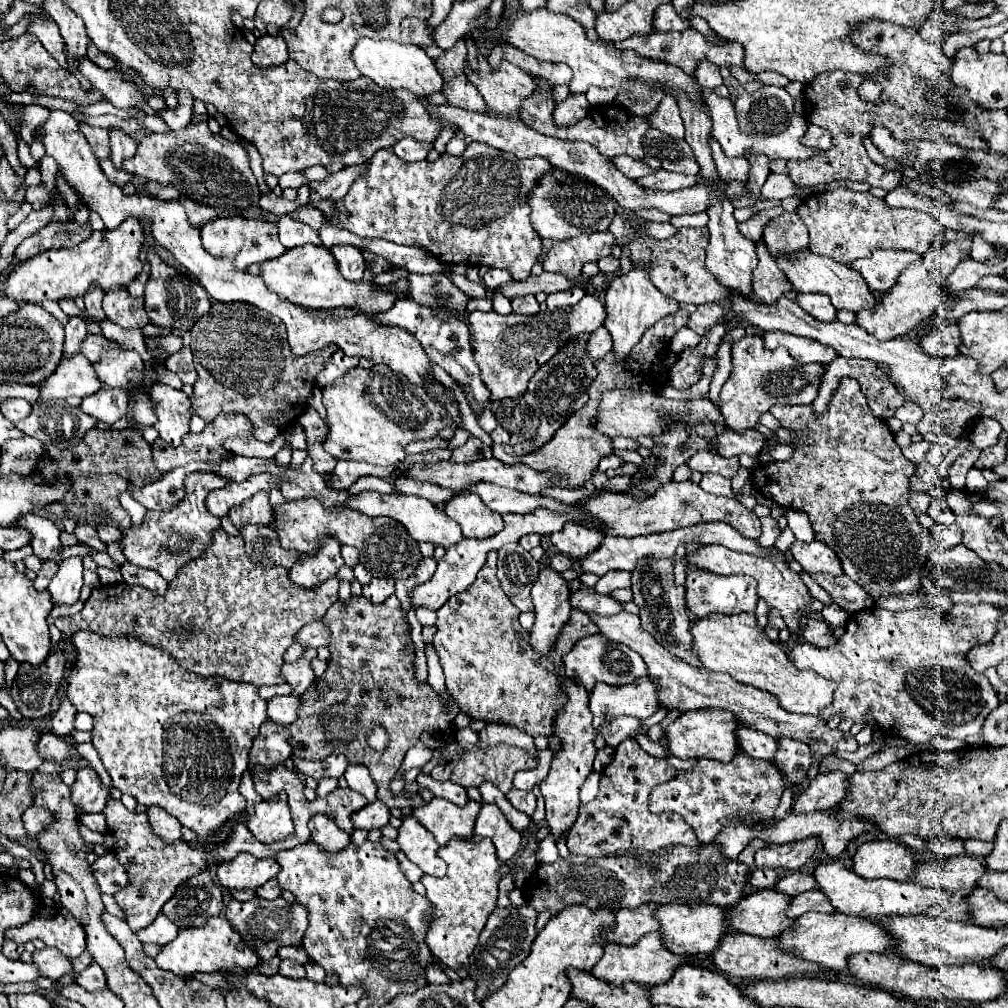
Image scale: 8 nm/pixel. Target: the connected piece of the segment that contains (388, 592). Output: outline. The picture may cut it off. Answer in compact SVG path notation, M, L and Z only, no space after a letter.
M371 579L367 585L363 585L363 595L371 601L371 603L383 603L387 597L391 597L395 593L395 585L393 581L385 581L385 579Z

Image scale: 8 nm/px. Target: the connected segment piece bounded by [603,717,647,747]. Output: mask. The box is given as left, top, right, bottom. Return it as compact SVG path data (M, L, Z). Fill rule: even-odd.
M621 717L619 721L615 721L603 729L603 737L609 747L617 747L621 741L633 737L635 733L647 733L647 729L639 729L639 725L641 725L639 719Z

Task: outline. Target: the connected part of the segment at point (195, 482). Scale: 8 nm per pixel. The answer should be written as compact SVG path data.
M211 473L189 475L185 479L187 495L177 507L173 507L169 513L147 511L141 527L131 527L123 531L123 539L119 543L123 545L127 561L137 567L147 567L157 571L165 581L173 581L181 567L185 567L189 561L199 559L209 549L213 541L213 533L221 527L221 519L207 511L205 497L211 491L221 489L225 483L227 483L225 479Z

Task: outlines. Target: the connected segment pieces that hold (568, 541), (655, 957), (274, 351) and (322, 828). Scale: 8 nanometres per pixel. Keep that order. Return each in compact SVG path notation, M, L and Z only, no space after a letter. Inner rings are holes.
M565 523L561 531L551 533L551 543L565 555L571 555L575 559L583 559L587 553L591 553L593 549L597 549L597 545L601 545L603 541L603 533L593 531L585 525L579 523Z
M649 933L645 937L641 937L641 941L637 941L637 945L615 945L609 943L603 947L603 957L597 961L597 965L591 969L591 973L615 987L621 987L625 983L639 983L639 985L657 985L661 981L667 981L673 975L673 965L681 965L685 963L687 957L677 957L675 953L669 953L667 949L661 949L661 939L655 933Z
M215 301L211 311L205 313L205 317L201 317L191 329L193 363L199 373L199 379L193 385L193 395L189 397L191 413L199 415L205 423L211 423L221 413L243 413L253 421L255 437L259 441L271 443L281 431L295 425L301 413L305 413L305 409L309 407L307 401L311 397L311 391L317 385L315 379L335 349L337 347L331 345L323 351L297 357L289 349L287 331L281 319L243 301L237 301L237 303Z
M313 815L309 819L311 839L319 843L325 851L341 851L349 845L349 833L337 827L337 823L327 815Z

